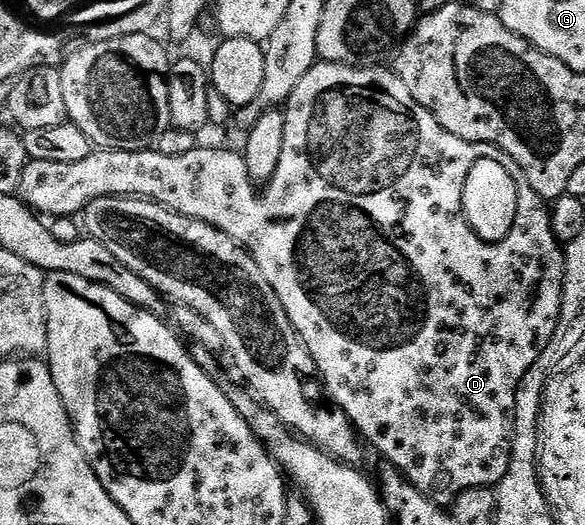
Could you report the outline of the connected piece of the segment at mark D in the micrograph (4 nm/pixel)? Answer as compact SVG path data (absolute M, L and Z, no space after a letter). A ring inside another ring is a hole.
M315 63L308 71L308 75L304 75L304 79L300 79L300 83L296 86L296 91L292 91L289 101L287 101L284 106L284 112L286 114L286 130L284 131L284 151L280 155L280 167L276 167L276 175L274 178L272 178L271 181L265 182L263 189L266 190L264 190L262 194L258 194L257 191L254 190L257 189L256 183L248 175L246 158L241 152L233 153L230 149L202 149L202 147L196 147L192 151L188 151L188 155L164 155L163 153L159 153L157 148L154 147L147 147L145 149L107 149L102 147L97 151L91 151L84 159L80 159L76 163L48 163L47 161L28 160L26 169L23 171L23 177L20 179L17 196L21 197L35 213L45 215L50 219L55 217L74 217L75 215L81 214L88 207L88 203L92 203L101 197L141 197L143 201L154 201L157 205L165 205L166 208L173 209L175 213L183 213L185 217L203 221L212 227L216 227L220 231L224 231L224 235L231 237L237 245L241 245L242 248L249 253L252 259L256 259L256 267L260 267L260 272L264 274L264 279L268 279L268 283L272 283L272 291L276 291L276 295L280 299L280 303L288 315L288 319L292 319L292 327L298 332L300 339L306 345L306 350L310 353L310 357L315 361L317 376L326 384L326 389L330 392L330 397L332 399L331 402L345 411L347 419L353 422L353 427L357 429L359 434L364 438L367 446L375 445L375 447L386 456L385 460L393 465L395 469L401 471L403 477L407 477L429 501L434 501L443 507L453 505L454 500L456 500L459 495L472 487L498 486L500 479L504 479L504 475L508 471L508 463L512 455L516 391L520 387L524 375L528 375L532 363L536 363L536 359L540 359L540 355L546 350L548 343L556 336L559 327L558 320L564 311L564 306L562 304L562 281L566 277L566 258L564 256L563 246L555 239L554 232L552 231L550 205L543 201L540 195L536 195L536 191L532 191L532 183L528 183L526 177L519 176L517 178L518 206L516 207L514 232L509 238L508 243L506 241L481 241L476 235L476 231L472 231L472 227L466 222L466 216L462 210L464 183L468 183L468 171L472 171L472 167L476 167L476 163L480 163L480 159L499 159L500 150L494 145L478 145L474 141L465 141L464 139L460 139L460 135L452 135L448 132L427 109L420 107L420 103L416 103L416 99L412 99L412 91L408 91L408 87L404 87L404 83L399 79L398 74L394 72L393 68ZM537 261L539 267L542 268L542 289L522 289L520 282L510 282L510 273L514 277L519 277L522 281L528 280L530 277L529 265L534 265Z

